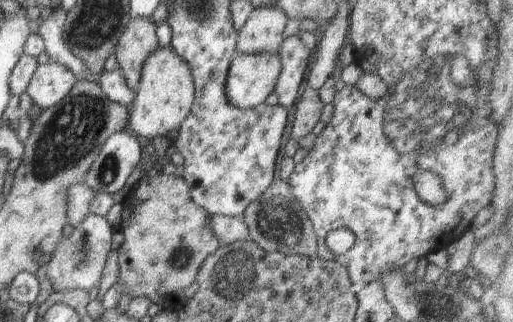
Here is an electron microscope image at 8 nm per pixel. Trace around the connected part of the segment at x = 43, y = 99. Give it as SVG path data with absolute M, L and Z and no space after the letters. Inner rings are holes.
M51 61L39 64L26 92L41 110L57 105L73 88L77 80L65 65Z

